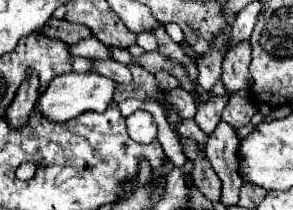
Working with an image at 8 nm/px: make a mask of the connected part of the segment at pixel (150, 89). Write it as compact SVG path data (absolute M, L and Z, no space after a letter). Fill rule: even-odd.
M132 62L128 68L130 68L134 80L132 80L132 84L128 84L128 86L117 85L116 83L114 101L122 102L122 100L126 100L126 98L154 100L154 102L158 102L158 104L164 108L166 118L168 118L168 122L170 122L170 126L172 126L172 130L174 130L174 128L182 122L182 118L180 118L180 114L166 102L166 94L164 94L164 90L160 88L160 84L156 82L156 76L154 76L152 72L148 72L146 68L142 68L140 64L136 64L136 62Z

